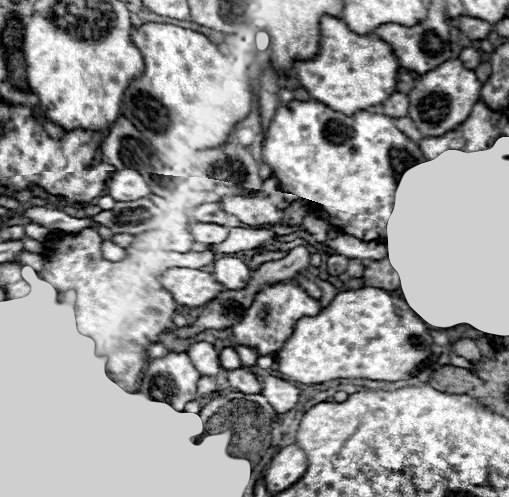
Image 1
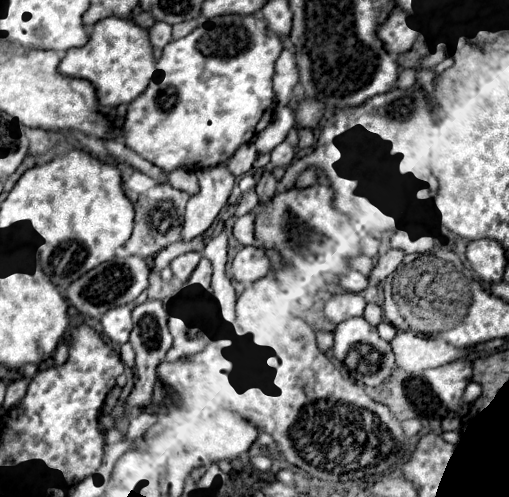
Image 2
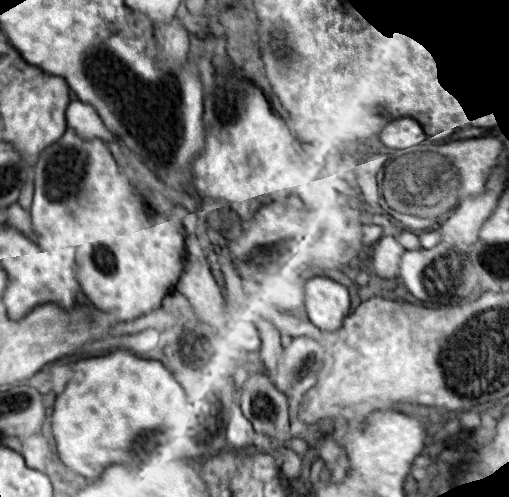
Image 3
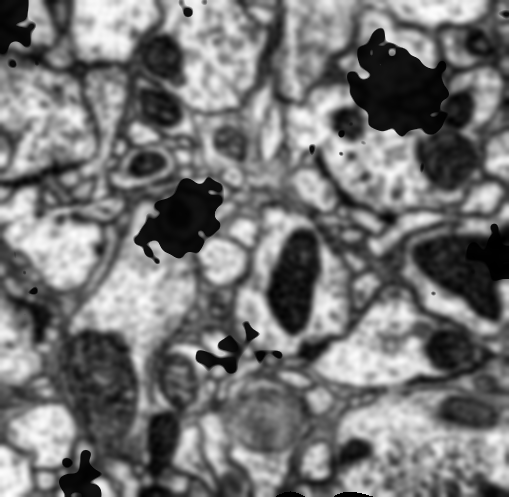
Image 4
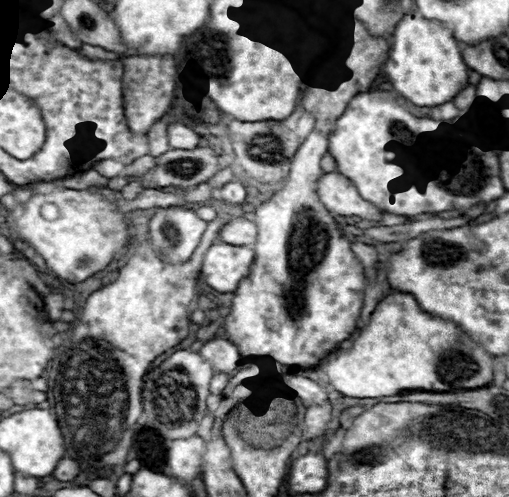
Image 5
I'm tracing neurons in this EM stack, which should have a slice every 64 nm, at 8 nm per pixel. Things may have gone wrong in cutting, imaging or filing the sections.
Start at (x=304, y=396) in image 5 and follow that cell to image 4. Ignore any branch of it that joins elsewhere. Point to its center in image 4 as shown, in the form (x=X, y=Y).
(x=299, y=380)

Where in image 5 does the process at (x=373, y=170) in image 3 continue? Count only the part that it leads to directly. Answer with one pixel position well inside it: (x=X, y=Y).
(x=318, y=420)

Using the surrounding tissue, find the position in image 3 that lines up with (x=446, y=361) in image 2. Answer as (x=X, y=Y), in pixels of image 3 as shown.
(x=487, y=212)

